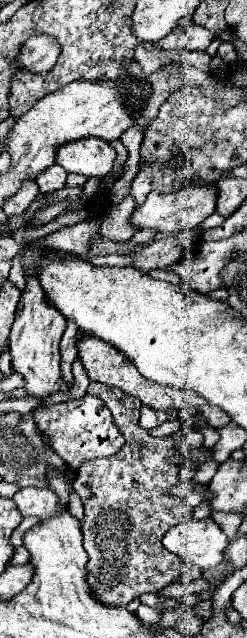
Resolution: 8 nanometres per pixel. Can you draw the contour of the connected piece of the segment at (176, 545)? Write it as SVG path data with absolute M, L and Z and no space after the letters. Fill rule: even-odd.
M213 518L187 520L183 524L177 524L169 528L161 542L169 552L181 556L201 570L215 568L229 544L227 536L213 522Z

